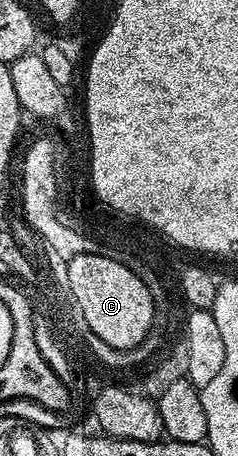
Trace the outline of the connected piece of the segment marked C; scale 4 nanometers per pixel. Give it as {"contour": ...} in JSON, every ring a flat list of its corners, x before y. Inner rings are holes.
{"contour":[[105,252,78,254,66,261,68,283,88,326,112,348,136,348,154,328,154,301,136,274]]}

